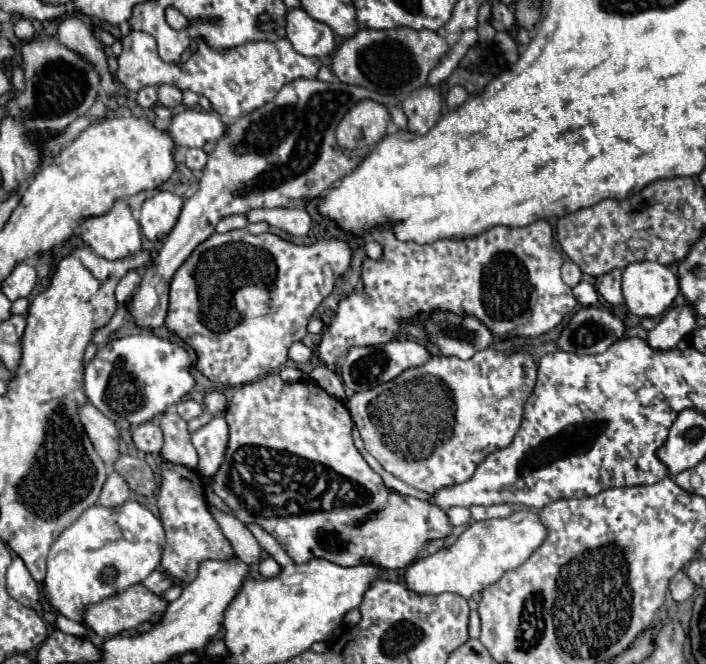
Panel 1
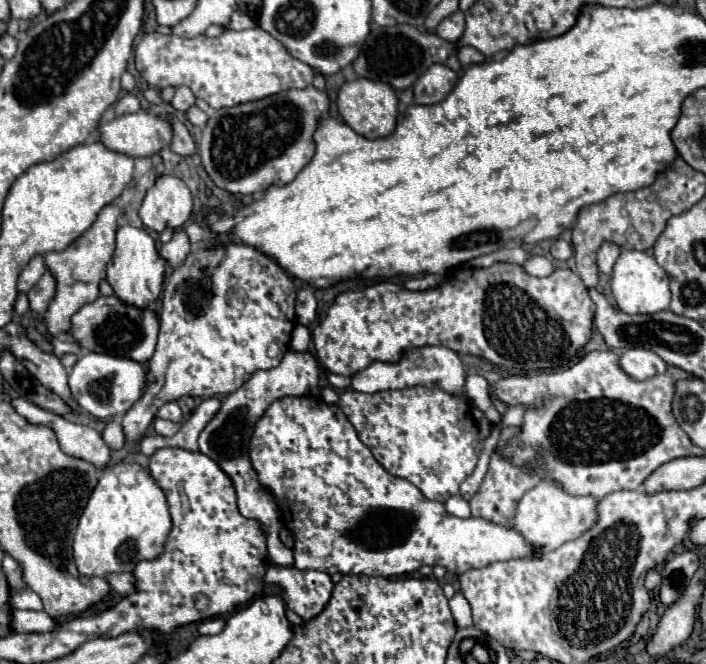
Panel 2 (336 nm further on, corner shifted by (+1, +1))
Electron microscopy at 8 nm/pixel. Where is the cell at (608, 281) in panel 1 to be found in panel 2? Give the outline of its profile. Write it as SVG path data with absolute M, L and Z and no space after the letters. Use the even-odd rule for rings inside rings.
M603 241L603 245L601 245L599 251L597 251L599 271L605 273L605 275L611 275L613 265L615 265L619 253L621 253L621 247L619 247L619 245L615 245L615 243L611 243L611 241Z

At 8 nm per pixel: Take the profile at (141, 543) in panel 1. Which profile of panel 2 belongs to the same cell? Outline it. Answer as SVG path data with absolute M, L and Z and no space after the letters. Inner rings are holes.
M139 463L107 465L77 525L77 535L73 541L77 569L85 577L133 571L139 561L155 559L163 553L169 531L169 505L151 473Z

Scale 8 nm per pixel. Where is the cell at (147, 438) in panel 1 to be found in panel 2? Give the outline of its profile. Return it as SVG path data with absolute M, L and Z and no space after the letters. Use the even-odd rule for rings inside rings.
M155 419L153 427L155 427L155 433L159 433L163 437L171 437L179 431L181 423L173 423L173 421L167 421L167 419Z

